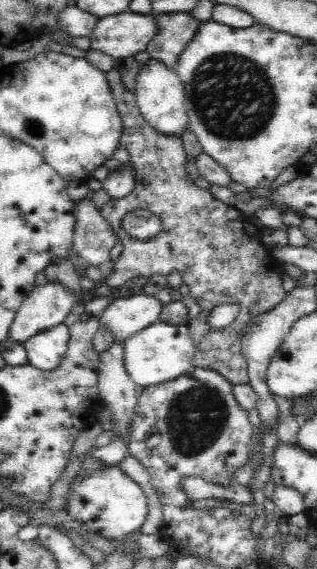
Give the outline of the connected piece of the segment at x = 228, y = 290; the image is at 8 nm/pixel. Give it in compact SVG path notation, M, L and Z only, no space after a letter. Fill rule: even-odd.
M114 67L105 70L105 78L108 81L109 90L112 91L113 101L116 102L117 113L121 117L121 148L126 148L129 154L129 168L135 171L133 179L136 185L125 197L113 198L100 208L102 217L107 220L111 228L116 233L119 242L123 245L123 250L117 260L114 261L113 273L106 280L107 286L120 288L129 285L134 278L155 275L167 276L173 271L177 271L183 278L185 294L189 295L201 309L196 320L188 324L192 341L195 345L195 356L192 367L204 367L207 370L214 370L227 379L233 386L248 384L248 370L245 364L244 354L241 353L241 334L250 321L261 314L272 310L285 299L286 292L282 286L281 264L272 256L271 248L267 249L262 244L262 230L254 222L248 210L242 211L237 207L230 207L206 191L197 187L195 180L189 177L185 171L185 163L189 161L187 153L183 147L181 137L174 137L170 134L157 132L142 116L140 108L137 106L135 95L123 84L121 71ZM142 208L150 210L156 214L162 222L162 229L154 239L142 241L132 238L129 233L121 227L123 217L132 210ZM223 302L234 302L239 305L241 312L233 320L231 326L225 326L221 330L209 327L206 319L209 314Z

